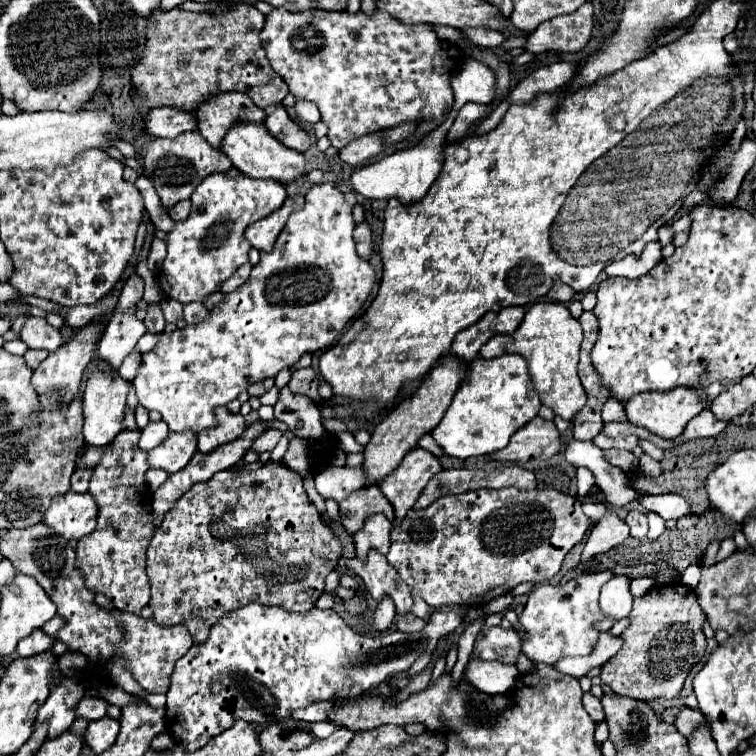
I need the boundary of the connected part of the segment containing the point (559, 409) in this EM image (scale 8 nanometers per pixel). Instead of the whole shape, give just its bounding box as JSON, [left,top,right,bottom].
[480,301,586,421]

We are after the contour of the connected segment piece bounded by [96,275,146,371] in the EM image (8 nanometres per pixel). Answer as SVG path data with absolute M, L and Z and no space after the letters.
M132 275L124 283L112 319L102 333L102 339L98 341L96 351L100 359L104 359L110 365L112 371L118 371L124 357L136 347L138 339L146 333L144 323L136 317L142 293L144 293L144 279L140 275Z

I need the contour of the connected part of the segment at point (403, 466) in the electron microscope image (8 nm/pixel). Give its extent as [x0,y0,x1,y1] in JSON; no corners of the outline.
[378,447,442,525]

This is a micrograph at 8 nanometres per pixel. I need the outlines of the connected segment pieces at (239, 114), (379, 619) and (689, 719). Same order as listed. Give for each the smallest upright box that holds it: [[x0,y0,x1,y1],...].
[[196,91,264,147],[372,597,396,631],[674,709,704,737]]

